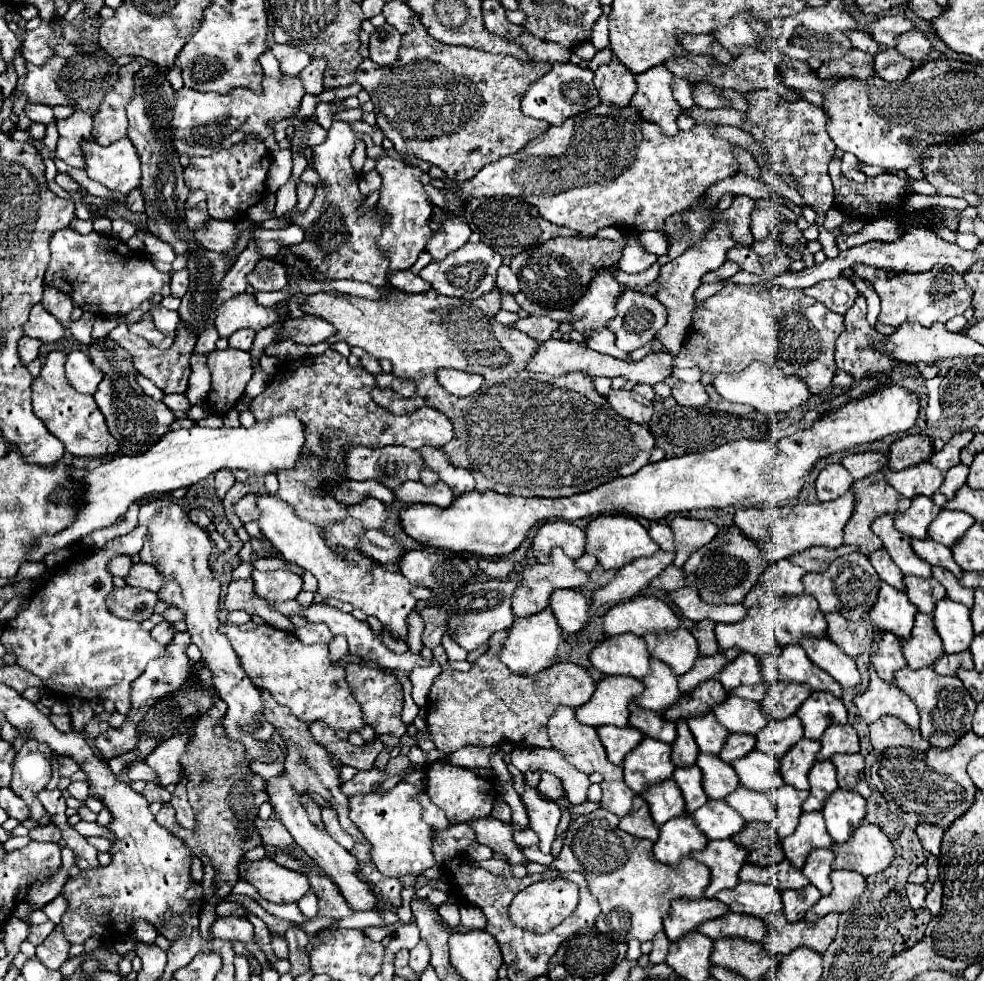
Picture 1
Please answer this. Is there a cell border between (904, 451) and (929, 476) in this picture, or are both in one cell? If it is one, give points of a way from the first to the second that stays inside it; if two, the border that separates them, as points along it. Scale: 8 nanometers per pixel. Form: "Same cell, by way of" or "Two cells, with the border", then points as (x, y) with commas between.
Two cells, with the border (887, 469), (890, 469), (894, 472), (899, 472), (900, 470), (905, 470), (910, 466), (915, 466), (920, 462), (929, 461)

